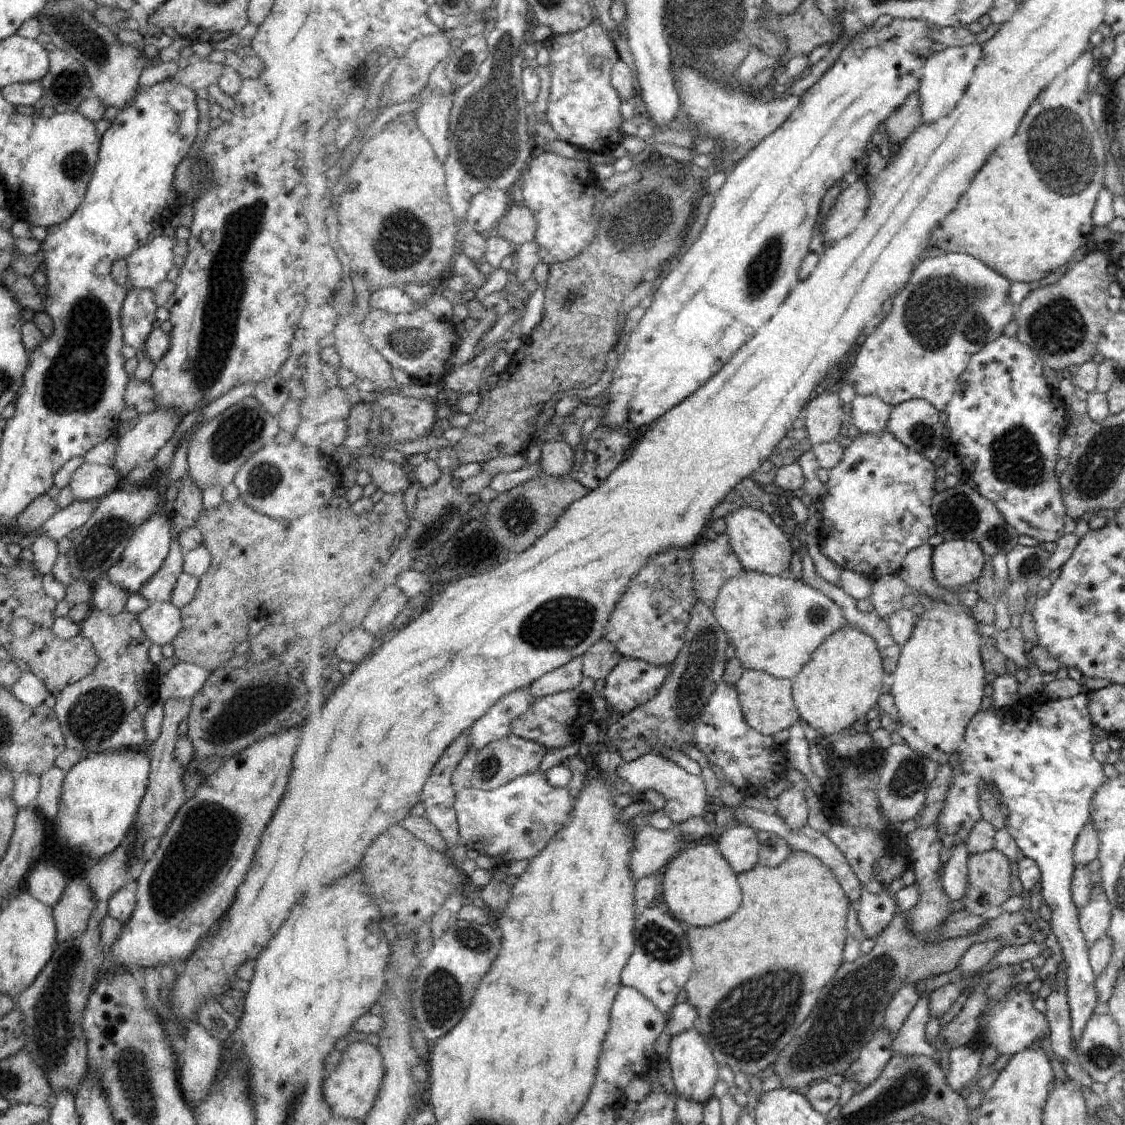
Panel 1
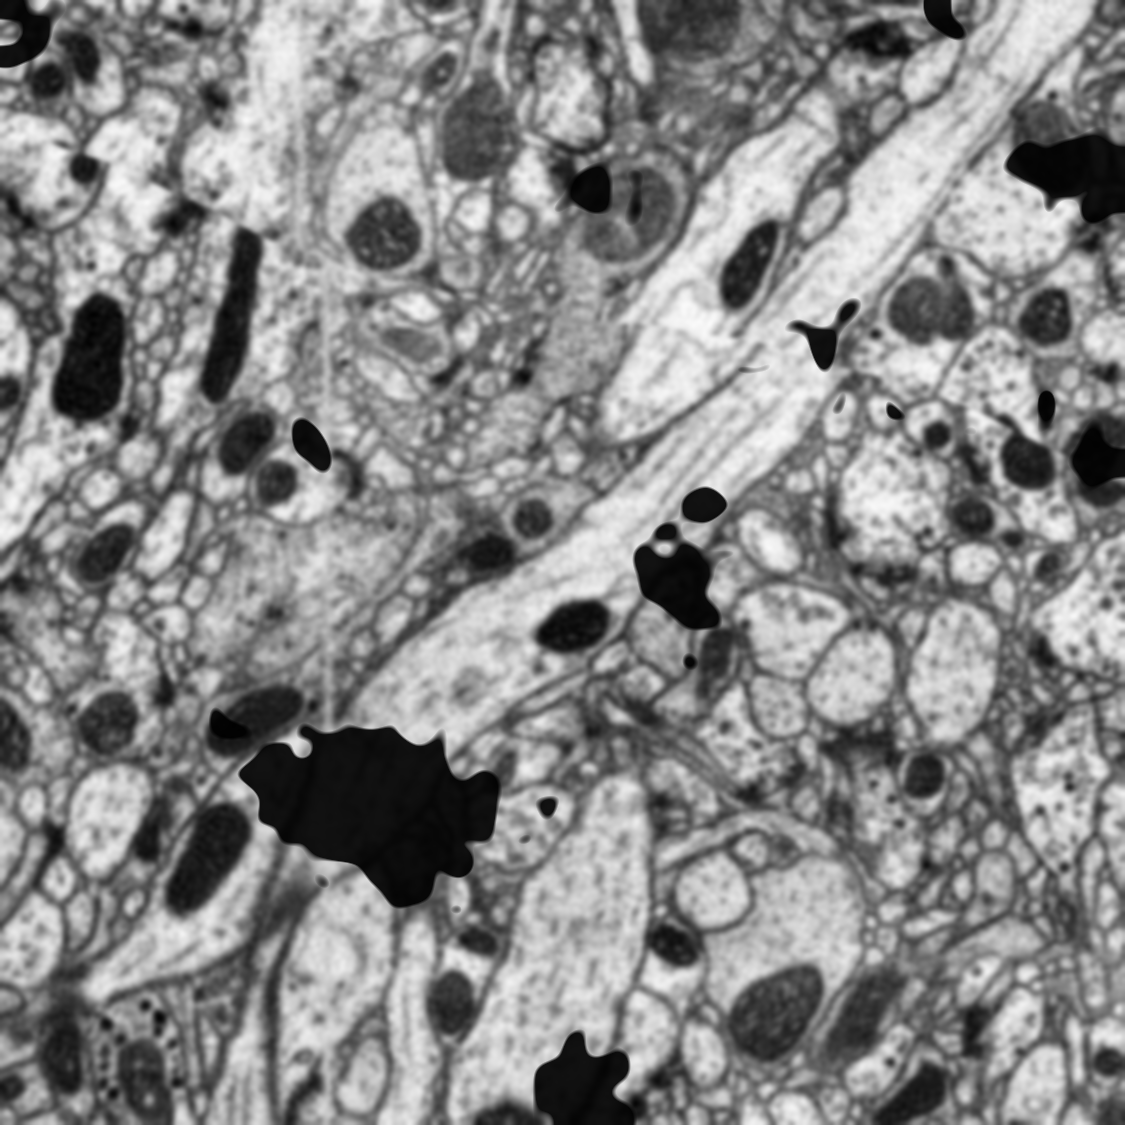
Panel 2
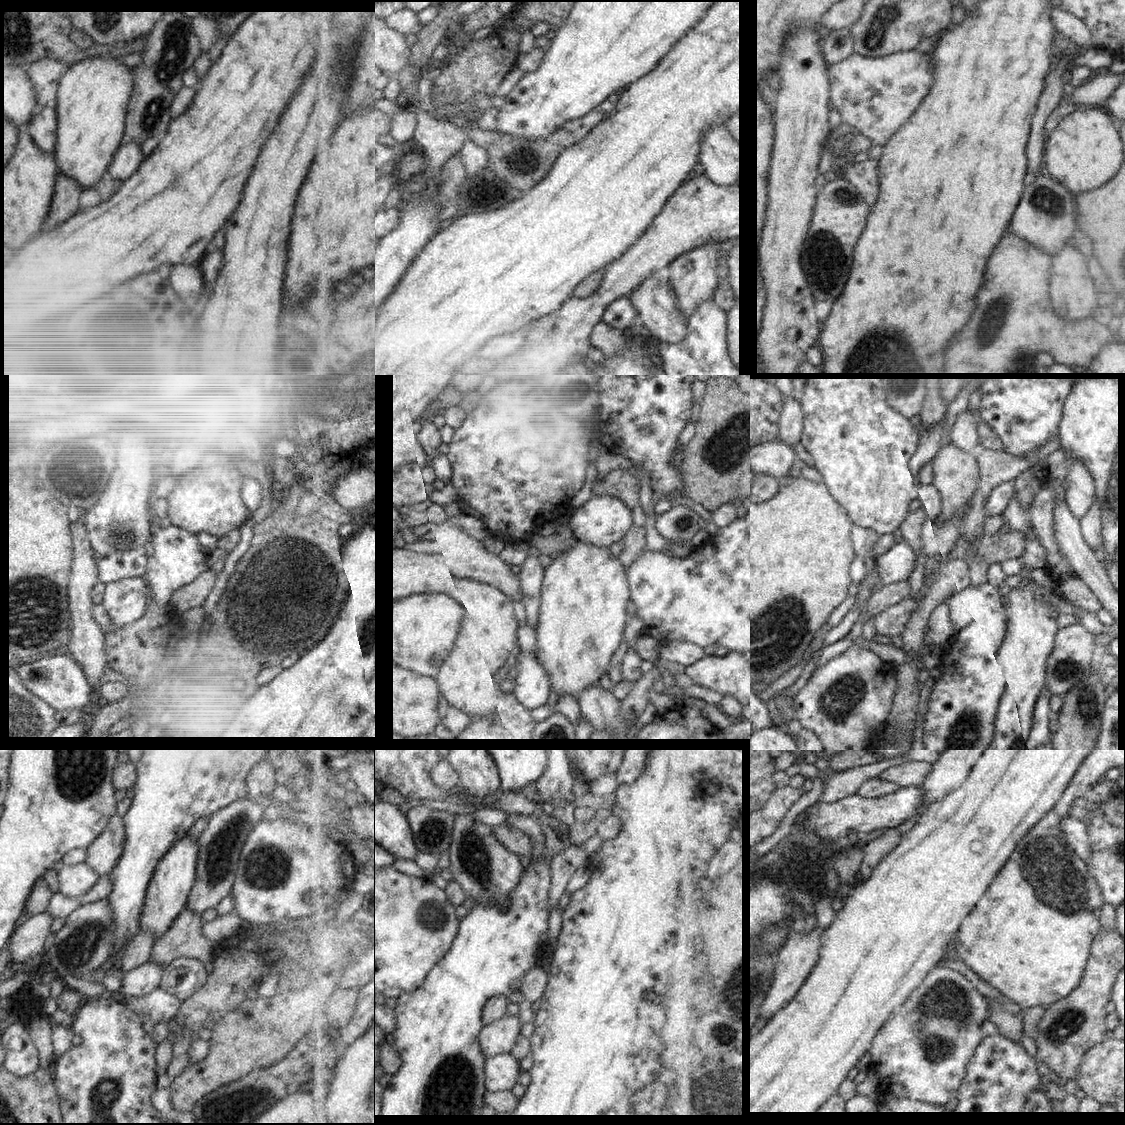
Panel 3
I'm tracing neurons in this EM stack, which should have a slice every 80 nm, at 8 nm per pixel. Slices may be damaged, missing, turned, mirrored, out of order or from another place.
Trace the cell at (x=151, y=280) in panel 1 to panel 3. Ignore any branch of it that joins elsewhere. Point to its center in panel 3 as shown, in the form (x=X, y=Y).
(x=498, y=1038)

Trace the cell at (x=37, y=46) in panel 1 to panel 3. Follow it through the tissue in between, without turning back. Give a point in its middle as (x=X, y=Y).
(x=384, y=823)

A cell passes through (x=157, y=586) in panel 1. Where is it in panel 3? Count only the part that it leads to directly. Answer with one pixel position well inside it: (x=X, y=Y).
(x=142, y=980)

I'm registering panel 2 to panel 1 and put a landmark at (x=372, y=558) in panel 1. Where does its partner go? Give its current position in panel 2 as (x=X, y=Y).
(x=385, y=562)

